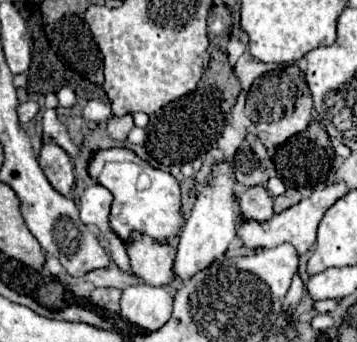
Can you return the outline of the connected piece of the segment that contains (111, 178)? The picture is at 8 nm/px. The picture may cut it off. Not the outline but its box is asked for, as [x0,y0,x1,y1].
[89,150,185,242]

